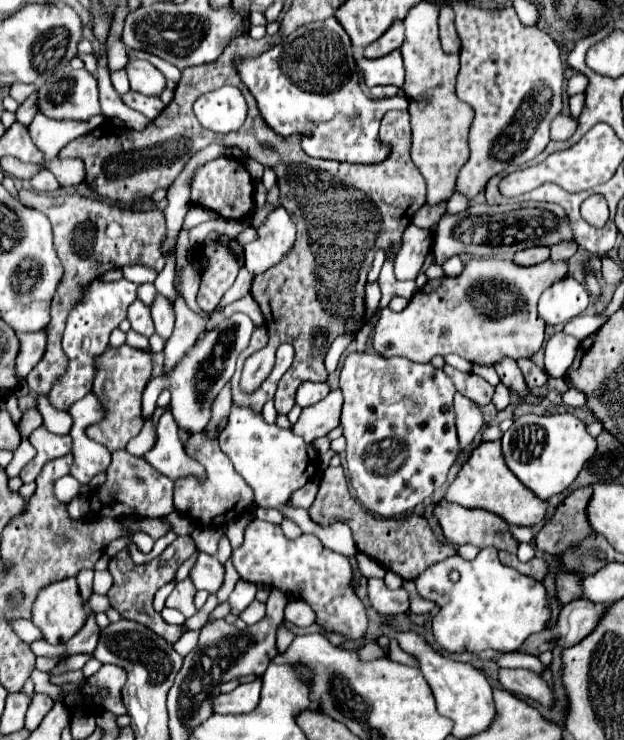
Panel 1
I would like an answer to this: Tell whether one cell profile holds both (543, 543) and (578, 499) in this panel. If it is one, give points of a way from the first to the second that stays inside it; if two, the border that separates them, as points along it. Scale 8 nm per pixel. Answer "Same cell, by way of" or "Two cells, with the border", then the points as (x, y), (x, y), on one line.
Same cell, by way of (568, 526)

